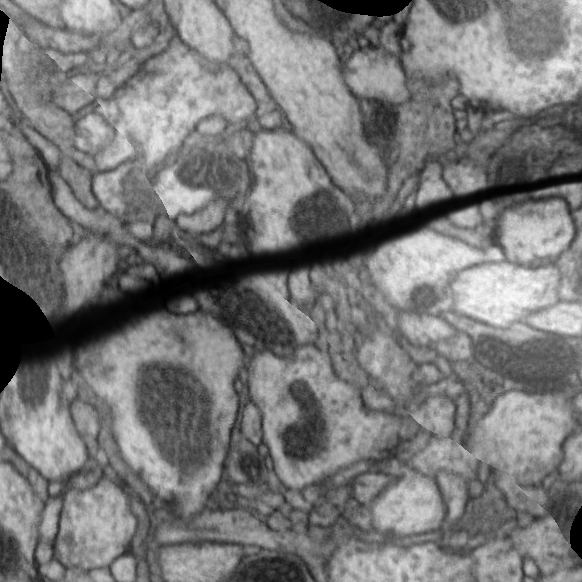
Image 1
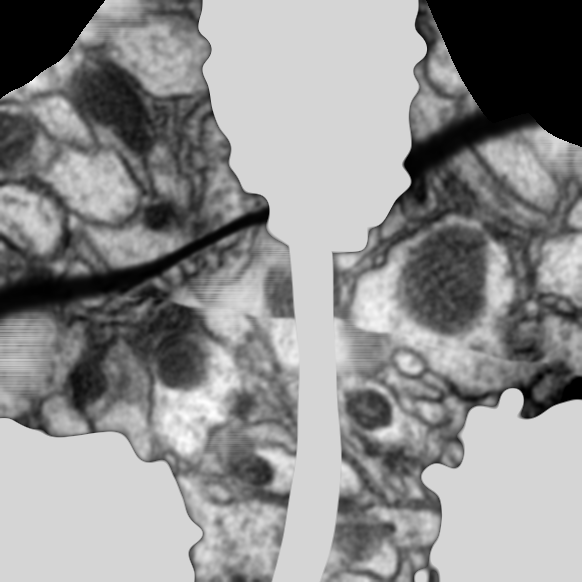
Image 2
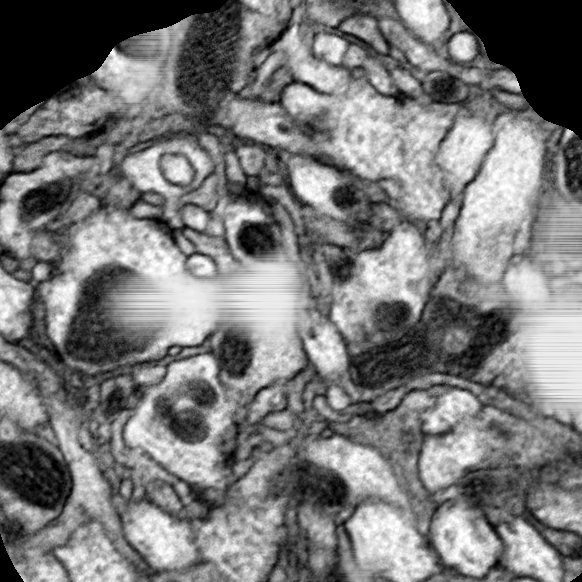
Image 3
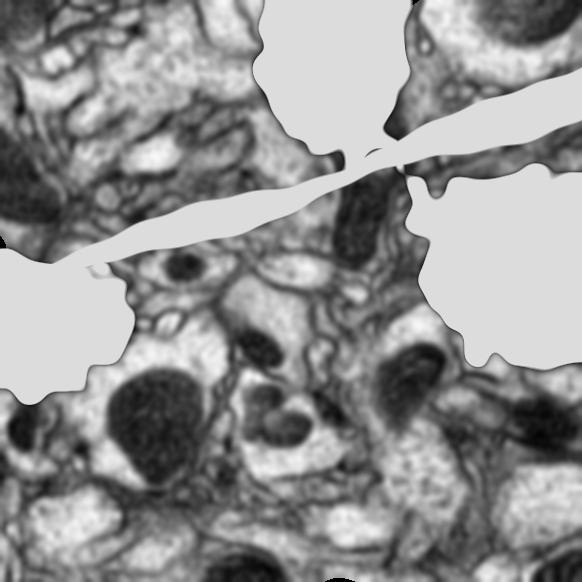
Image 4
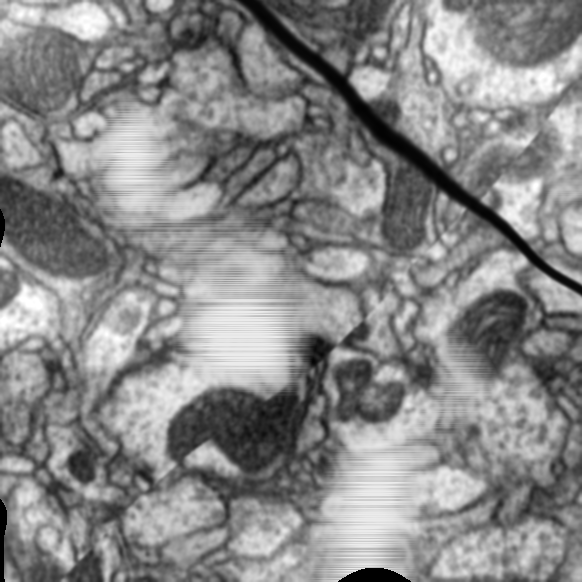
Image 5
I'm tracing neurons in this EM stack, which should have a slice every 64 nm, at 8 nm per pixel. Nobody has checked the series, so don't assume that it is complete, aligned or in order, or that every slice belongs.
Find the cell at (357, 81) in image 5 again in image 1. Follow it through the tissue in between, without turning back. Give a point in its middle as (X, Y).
(374, 74)

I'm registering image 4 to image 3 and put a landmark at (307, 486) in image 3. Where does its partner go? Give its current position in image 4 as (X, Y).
(413, 378)

